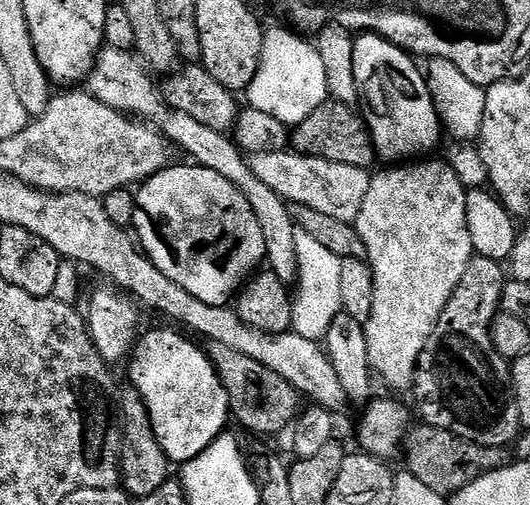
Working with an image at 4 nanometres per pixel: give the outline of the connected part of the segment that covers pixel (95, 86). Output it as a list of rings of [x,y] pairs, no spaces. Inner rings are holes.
[[[103,46],[98,52],[94,66],[88,72],[89,94],[94,95],[104,105],[123,113],[129,113],[147,124],[153,125],[171,144],[183,147],[191,155],[193,162],[200,167],[207,167],[220,177],[232,181],[244,197],[248,197],[248,205],[252,205],[252,213],[256,213],[256,221],[260,221],[260,233],[264,233],[264,245],[266,246],[265,262],[269,270],[280,277],[287,285],[293,284],[298,278],[298,262],[296,261],[296,233],[298,228],[294,216],[285,199],[280,198],[256,173],[252,173],[247,156],[241,147],[225,131],[208,129],[208,125],[200,125],[188,117],[188,113],[175,111],[162,97],[159,84],[153,83],[151,72],[147,70],[137,54],[130,51]]]

